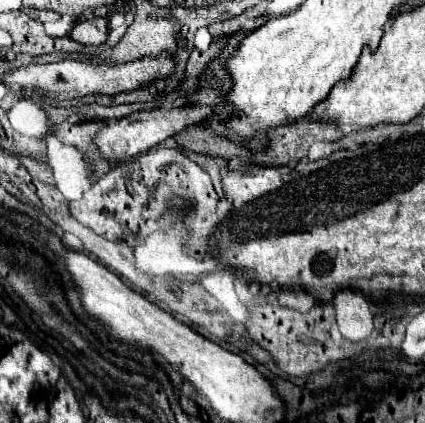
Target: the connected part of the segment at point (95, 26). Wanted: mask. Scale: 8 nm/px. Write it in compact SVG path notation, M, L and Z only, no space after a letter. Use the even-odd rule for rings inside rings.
M89 18L89 20L83 20L79 22L73 32L69 34L75 42L79 44L85 44L85 46L99 46L107 40L107 34L109 34L109 24L105 18Z

